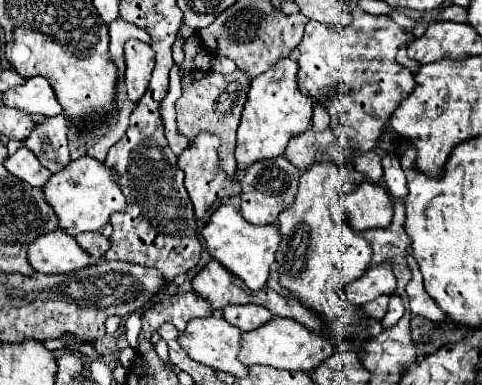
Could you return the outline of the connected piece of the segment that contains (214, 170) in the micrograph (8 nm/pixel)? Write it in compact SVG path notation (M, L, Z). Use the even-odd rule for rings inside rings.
M200 132L192 144L178 156L178 166L184 170L186 178L184 178L184 186L186 186L186 192L192 200L192 206L194 206L194 214L196 218L206 218L210 208L224 200L224 198L230 198L230 196L236 196L240 194L240 180L234 180L230 178L222 168L220 168L220 160L218 160L218 146L220 146L220 140L216 134L212 132Z

